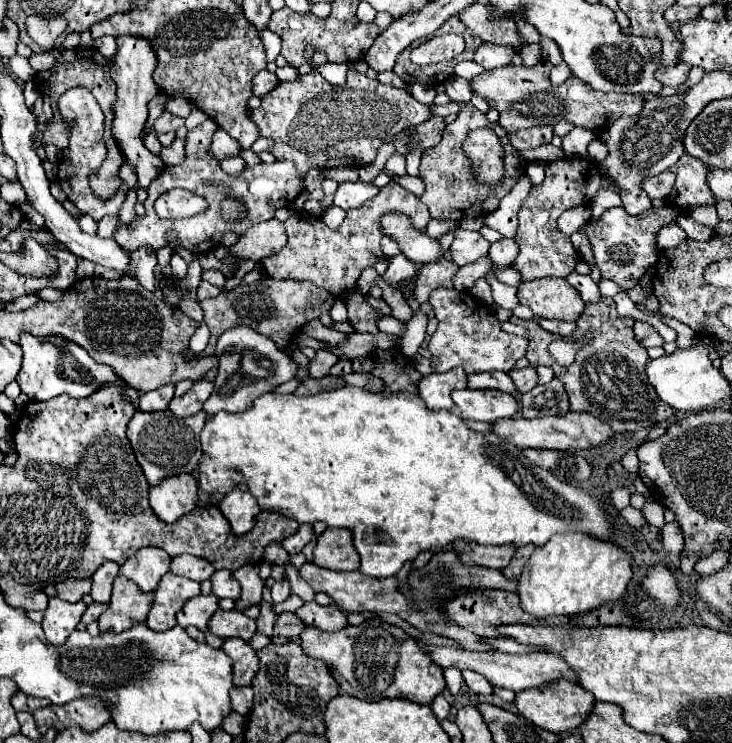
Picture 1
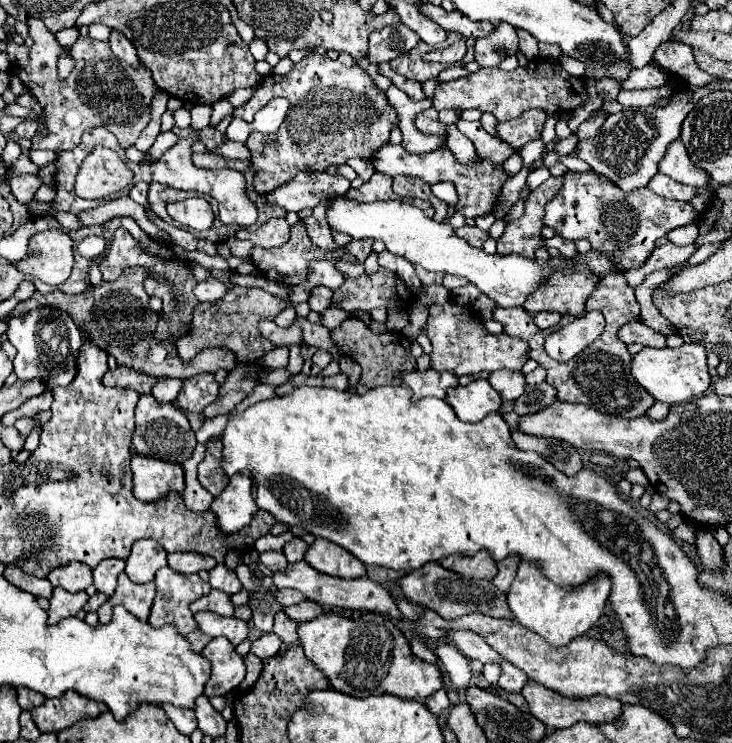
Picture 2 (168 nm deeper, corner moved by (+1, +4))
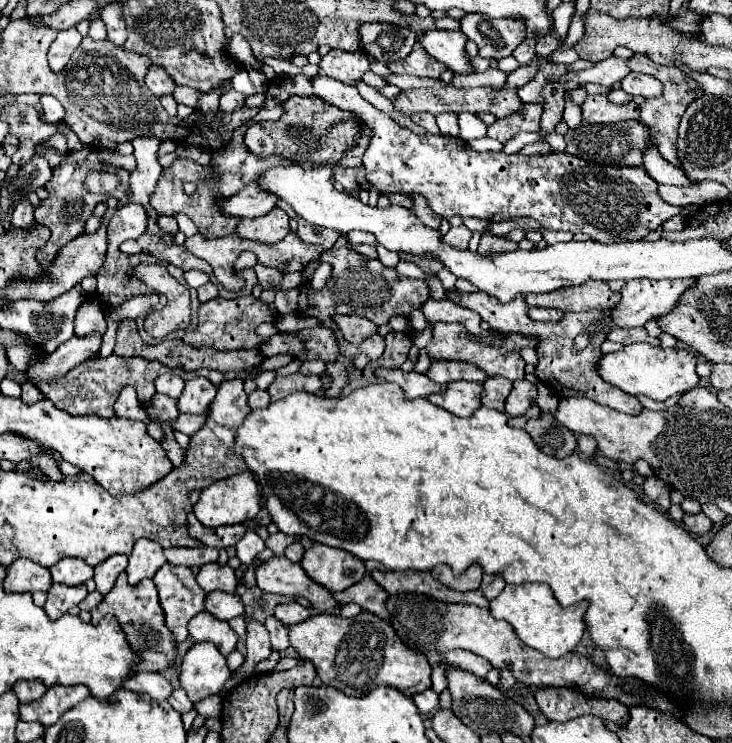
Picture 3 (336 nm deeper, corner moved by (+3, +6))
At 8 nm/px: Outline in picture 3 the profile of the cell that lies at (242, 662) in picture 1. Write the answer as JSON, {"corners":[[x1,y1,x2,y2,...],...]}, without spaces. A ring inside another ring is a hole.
{"corners":[[195,643,183,657,179,683,195,703,221,693,231,677,227,659,213,647,213,643]]}

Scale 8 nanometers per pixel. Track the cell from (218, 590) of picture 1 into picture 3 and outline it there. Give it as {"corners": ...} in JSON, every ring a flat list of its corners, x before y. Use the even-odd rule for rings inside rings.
{"corners":[[209,563,203,565,199,575,197,575,197,583,207,591,225,591,225,593,235,593,237,589,237,579,235,579,235,571,229,565,219,565,219,563]]}

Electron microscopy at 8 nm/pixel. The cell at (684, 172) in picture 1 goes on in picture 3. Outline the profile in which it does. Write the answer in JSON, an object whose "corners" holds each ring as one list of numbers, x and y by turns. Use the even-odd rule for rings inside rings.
{"corners":[[633,55,629,61,631,71,643,71,649,73,653,77,657,77,663,83,663,95,661,97,653,97,653,99,645,99,639,107,641,107,641,119,643,123,647,123,653,131,653,135,657,135,657,149,661,153,661,157,665,161,669,161,675,167,681,167,681,161,677,157,677,127,679,127,679,119,683,117,685,109,689,107,689,103,693,99,697,99,697,95,701,95,701,89,697,87,697,83,693,83,693,79,689,79,683,71,677,71,677,67,673,65,657,65,653,63,649,57,645,55]]}

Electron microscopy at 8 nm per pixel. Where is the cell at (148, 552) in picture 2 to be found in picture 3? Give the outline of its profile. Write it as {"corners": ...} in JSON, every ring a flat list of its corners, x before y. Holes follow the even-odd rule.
{"corners":[[139,539,129,555,129,565,127,565,127,575,129,583,137,585,145,577,153,577,159,567,167,563,163,555,163,547,151,539]]}

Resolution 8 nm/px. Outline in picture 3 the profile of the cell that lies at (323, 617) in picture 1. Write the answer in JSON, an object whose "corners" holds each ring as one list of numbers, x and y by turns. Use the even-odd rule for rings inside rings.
{"corners":[[293,601,293,603,285,603,285,605,277,605,275,607,275,617,285,625,293,625,293,623,301,623,301,621,309,619,311,615,309,615,307,607]]}

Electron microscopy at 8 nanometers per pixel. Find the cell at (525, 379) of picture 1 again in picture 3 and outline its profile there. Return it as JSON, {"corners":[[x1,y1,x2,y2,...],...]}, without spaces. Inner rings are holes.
{"corners":[[487,377,483,383,483,405,491,407,491,409,503,409,505,407,505,399,509,397,513,389,513,383,509,383,509,379,505,377]]}

